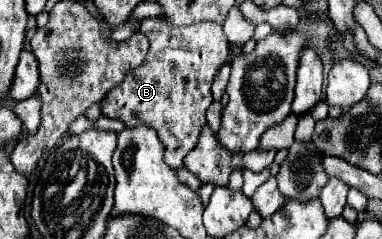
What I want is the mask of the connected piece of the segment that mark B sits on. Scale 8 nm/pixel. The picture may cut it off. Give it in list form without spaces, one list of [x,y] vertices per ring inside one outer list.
[[[160,17],[140,23],[140,31],[150,41],[150,51],[140,67],[110,89],[100,103],[102,115],[128,125],[148,125],[156,129],[166,147],[164,161],[172,169],[184,167],[184,157],[196,147],[200,129],[206,123],[206,109],[212,103],[210,85],[218,69],[228,61],[230,43],[222,25],[204,21],[202,25],[172,27]]]

